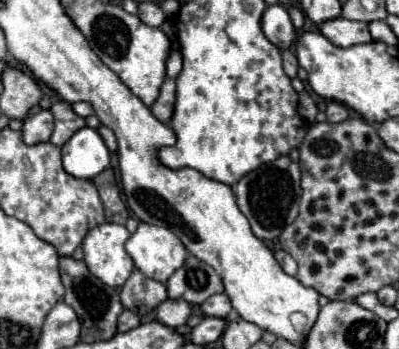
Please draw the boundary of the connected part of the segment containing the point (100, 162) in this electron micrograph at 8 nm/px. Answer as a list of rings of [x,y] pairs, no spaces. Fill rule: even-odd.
[[[89,126],[75,132],[61,150],[63,150],[63,168],[73,178],[91,180],[97,174],[101,174],[111,162],[111,154],[103,138],[95,128]]]

